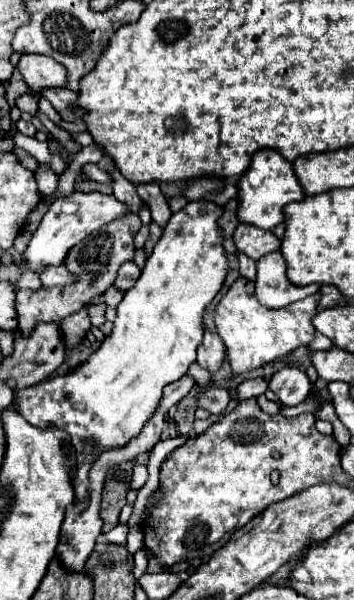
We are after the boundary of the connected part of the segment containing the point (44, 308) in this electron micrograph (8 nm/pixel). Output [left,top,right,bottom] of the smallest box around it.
[16,214,142,332]

